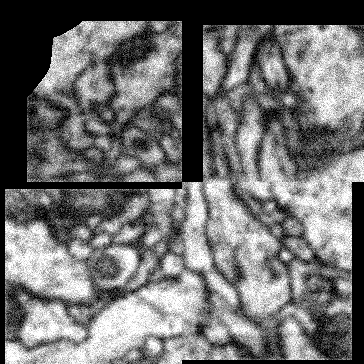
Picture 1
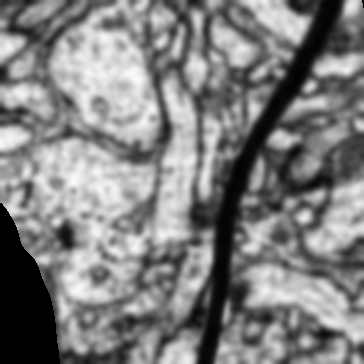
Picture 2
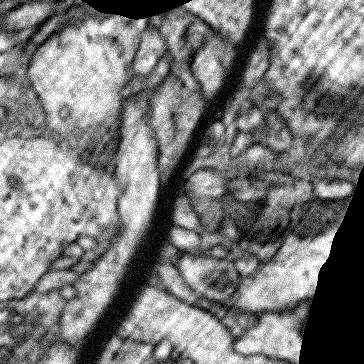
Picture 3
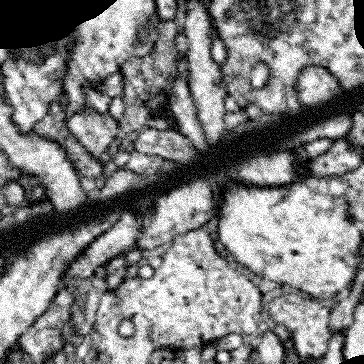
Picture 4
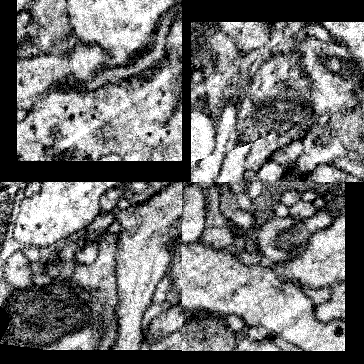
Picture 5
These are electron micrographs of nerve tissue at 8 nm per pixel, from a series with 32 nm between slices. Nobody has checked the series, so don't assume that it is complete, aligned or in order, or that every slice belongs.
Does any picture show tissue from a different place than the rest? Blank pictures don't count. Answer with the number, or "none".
none

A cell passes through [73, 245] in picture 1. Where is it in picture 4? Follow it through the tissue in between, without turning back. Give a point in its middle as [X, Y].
[99, 102]

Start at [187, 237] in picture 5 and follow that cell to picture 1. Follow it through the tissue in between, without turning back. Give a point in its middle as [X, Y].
[196, 256]

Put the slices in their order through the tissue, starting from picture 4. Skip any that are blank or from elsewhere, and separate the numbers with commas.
4, 2, 3, 1, 5

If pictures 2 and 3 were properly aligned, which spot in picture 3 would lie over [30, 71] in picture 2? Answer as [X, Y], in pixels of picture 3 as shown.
[12, 69]

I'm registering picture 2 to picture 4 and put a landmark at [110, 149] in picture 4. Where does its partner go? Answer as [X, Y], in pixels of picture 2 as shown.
[255, 221]

